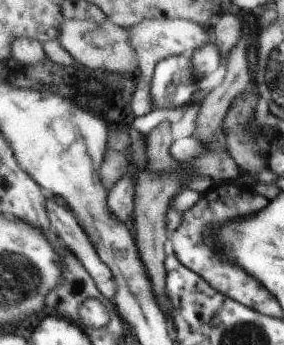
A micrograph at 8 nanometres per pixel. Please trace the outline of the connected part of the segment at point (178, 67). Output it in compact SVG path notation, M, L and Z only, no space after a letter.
M189 55L167 56L154 66L154 73L151 74L151 87L149 90L152 107L173 108L189 102L191 94L196 89L199 80L194 79L193 63Z

